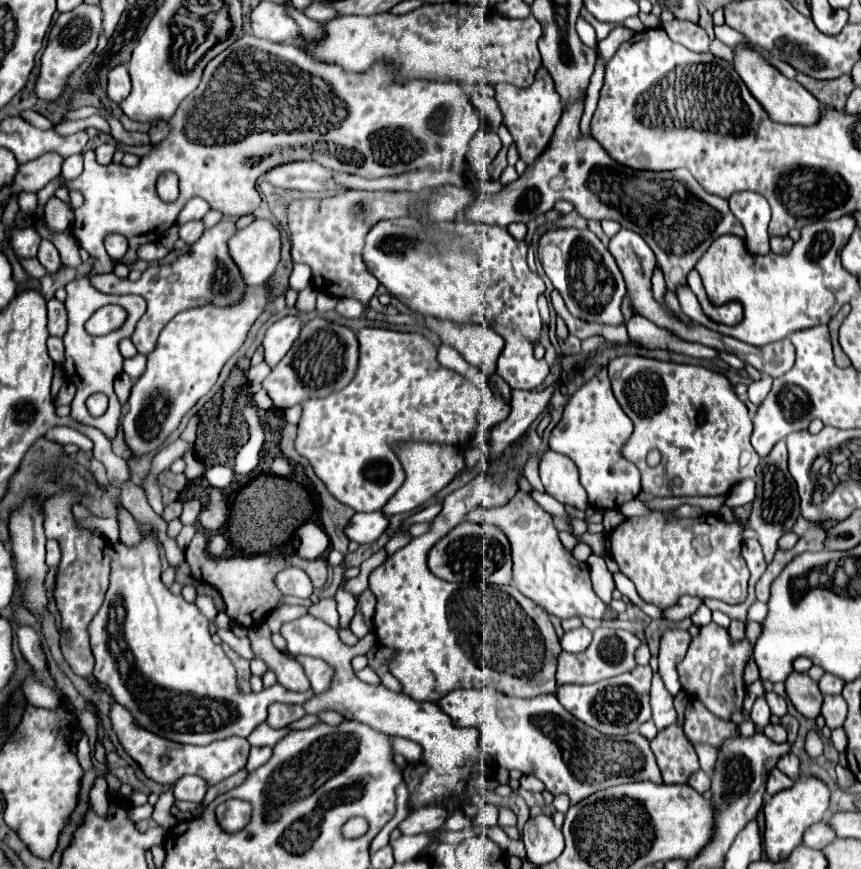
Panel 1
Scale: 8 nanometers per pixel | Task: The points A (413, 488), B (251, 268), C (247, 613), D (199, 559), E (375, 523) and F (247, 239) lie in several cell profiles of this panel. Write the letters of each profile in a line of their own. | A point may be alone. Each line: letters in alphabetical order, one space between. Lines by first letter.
A
B F
C D
E

